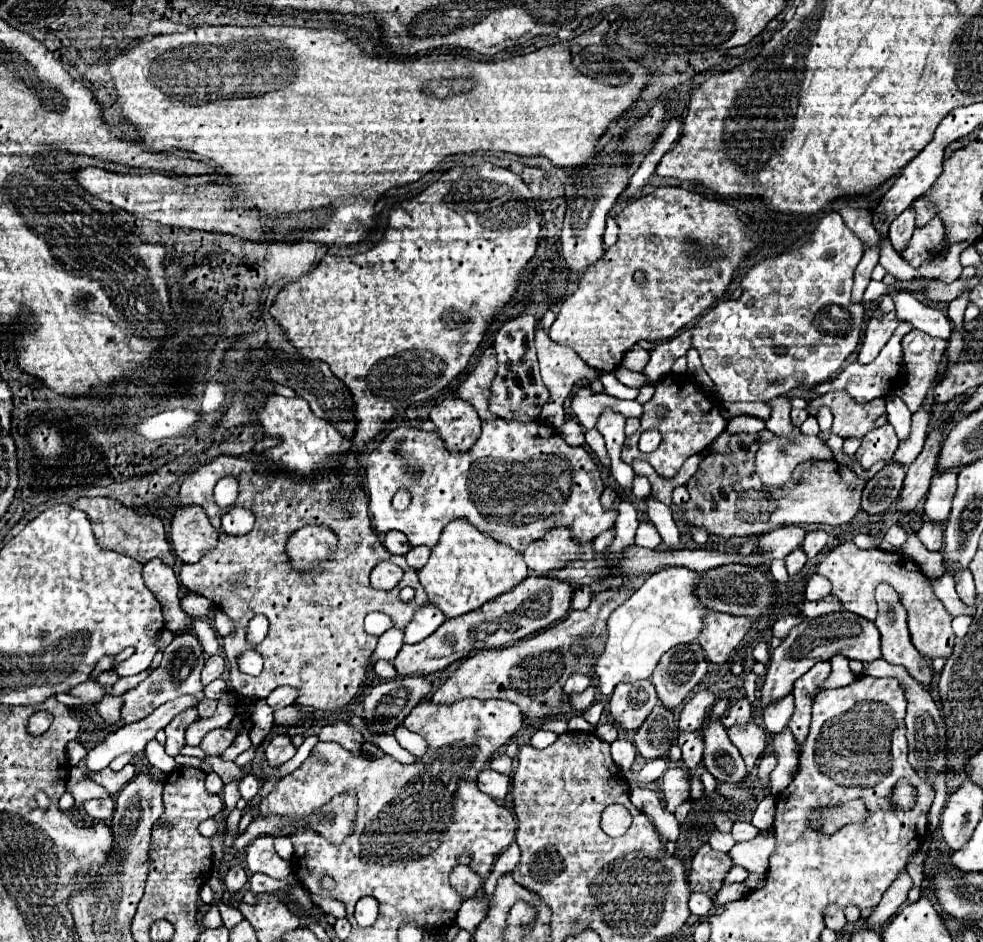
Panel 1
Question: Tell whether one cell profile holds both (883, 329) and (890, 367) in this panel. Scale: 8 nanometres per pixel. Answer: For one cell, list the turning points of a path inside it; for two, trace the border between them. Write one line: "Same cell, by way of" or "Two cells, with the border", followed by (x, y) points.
Two cells, with the border (855, 358), (858, 360), (858, 363), (864, 365), (872, 363), (884, 348), (884, 345), (888, 343), (894, 331), (899, 328), (900, 323)

